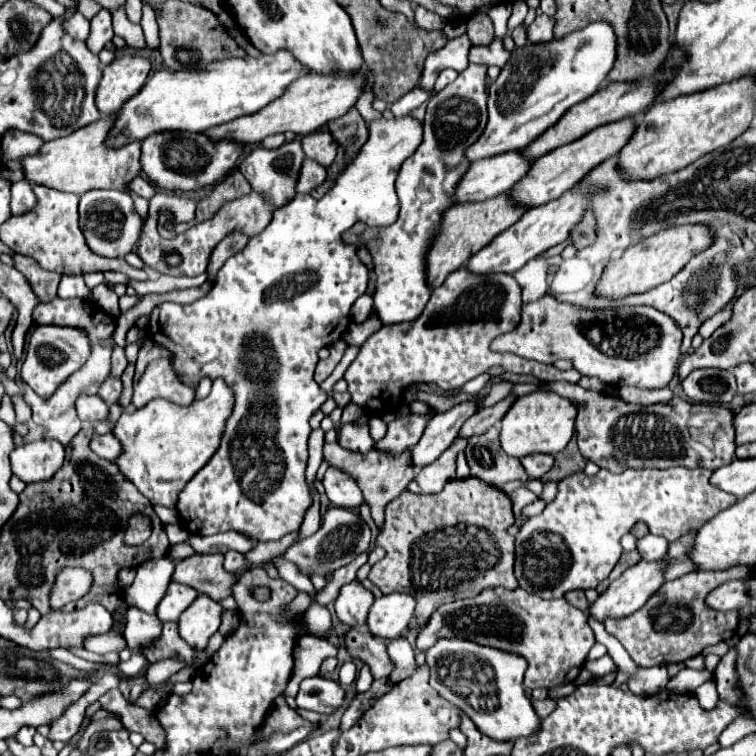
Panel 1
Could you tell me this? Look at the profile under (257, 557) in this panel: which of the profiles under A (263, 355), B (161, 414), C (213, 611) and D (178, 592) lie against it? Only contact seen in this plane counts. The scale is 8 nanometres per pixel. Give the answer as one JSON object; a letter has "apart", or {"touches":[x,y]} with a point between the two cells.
{"A":{"touches":[279,538]},"B":"apart","C":"apart","D":"apart"}

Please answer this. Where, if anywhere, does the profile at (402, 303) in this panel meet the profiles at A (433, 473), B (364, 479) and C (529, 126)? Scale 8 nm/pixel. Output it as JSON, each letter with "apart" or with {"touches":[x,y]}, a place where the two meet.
{"A":"apart","B":"apart","C":{"touches":[484,127]}}

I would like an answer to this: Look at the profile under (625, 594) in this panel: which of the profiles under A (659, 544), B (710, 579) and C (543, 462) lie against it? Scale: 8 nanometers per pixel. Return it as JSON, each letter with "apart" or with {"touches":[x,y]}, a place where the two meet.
{"A":{"touches":[653,561]},"B":{"touches":[639,608]},"C":"apart"}

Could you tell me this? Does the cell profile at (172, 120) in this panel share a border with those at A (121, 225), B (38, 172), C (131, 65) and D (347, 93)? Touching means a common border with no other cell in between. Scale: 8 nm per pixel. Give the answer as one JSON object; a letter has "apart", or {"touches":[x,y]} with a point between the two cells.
{"A":"apart","B":{"touches":[121,146]},"C":{"touches":[131,96]},"D":{"touches":[257,110]}}

